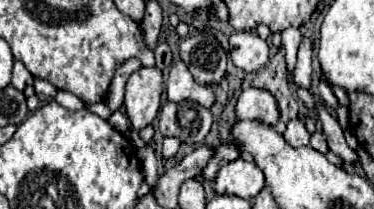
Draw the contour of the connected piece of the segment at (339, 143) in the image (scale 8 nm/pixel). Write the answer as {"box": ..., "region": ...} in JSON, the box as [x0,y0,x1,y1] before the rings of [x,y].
{"box":[317,102,357,164],"region":[[[317,102],[317,114],[319,114],[319,120],[323,124],[323,134],[327,136],[327,144],[329,144],[329,150],[335,152],[337,156],[341,156],[341,160],[345,164],[355,164],[357,162],[357,154],[347,146],[345,138],[343,138],[343,128],[339,126],[337,118],[333,118],[329,114],[329,110]]]}

